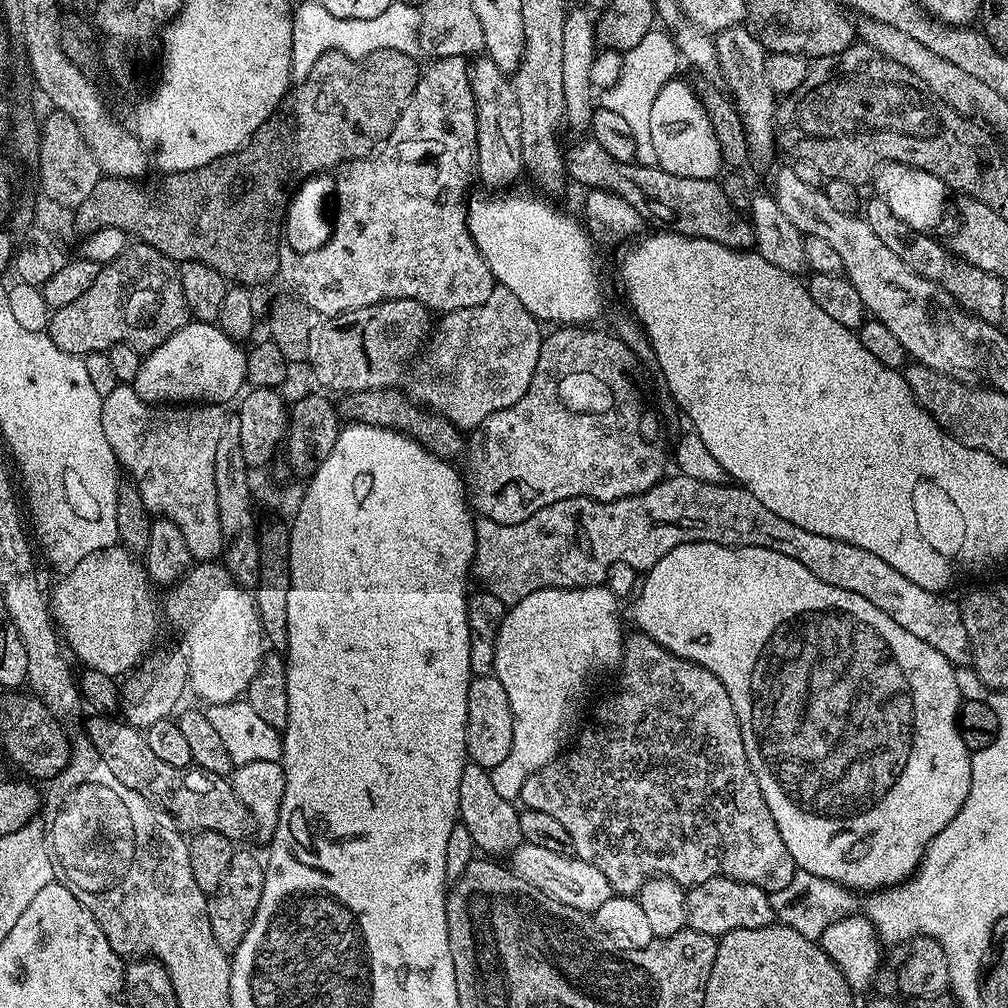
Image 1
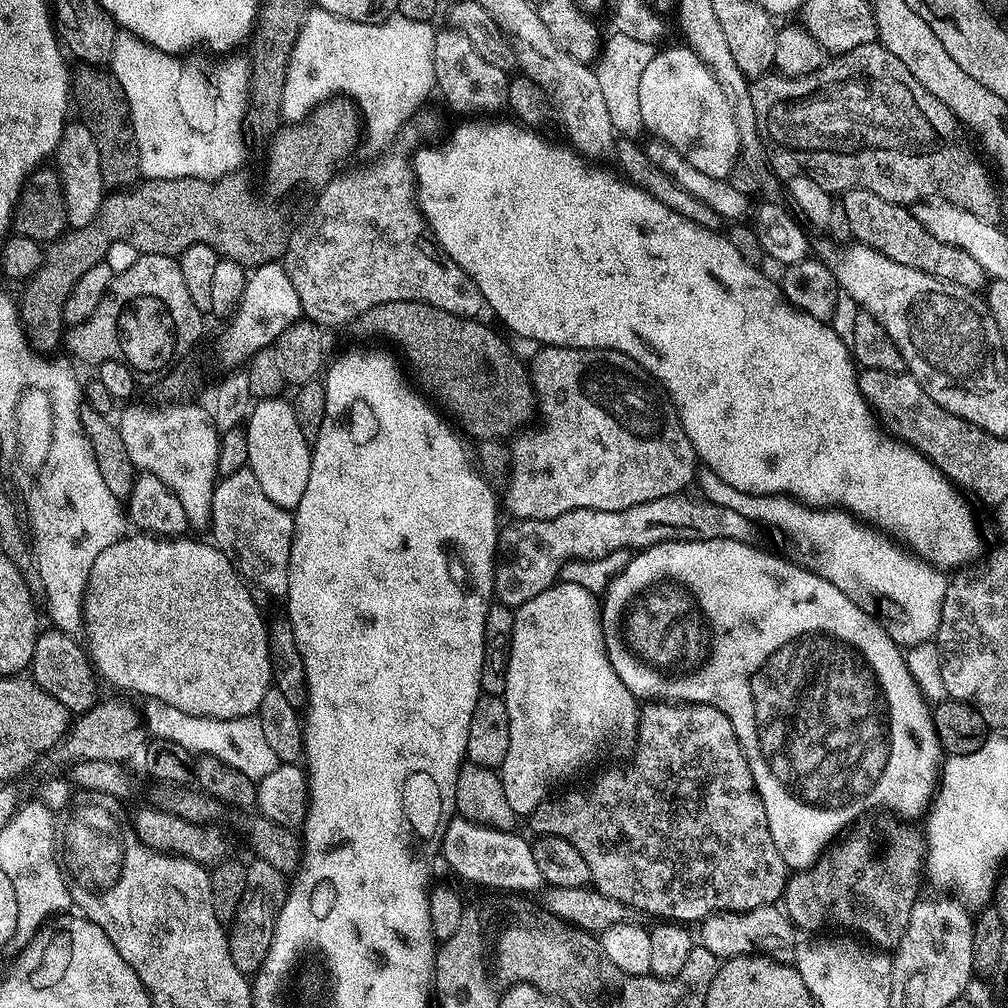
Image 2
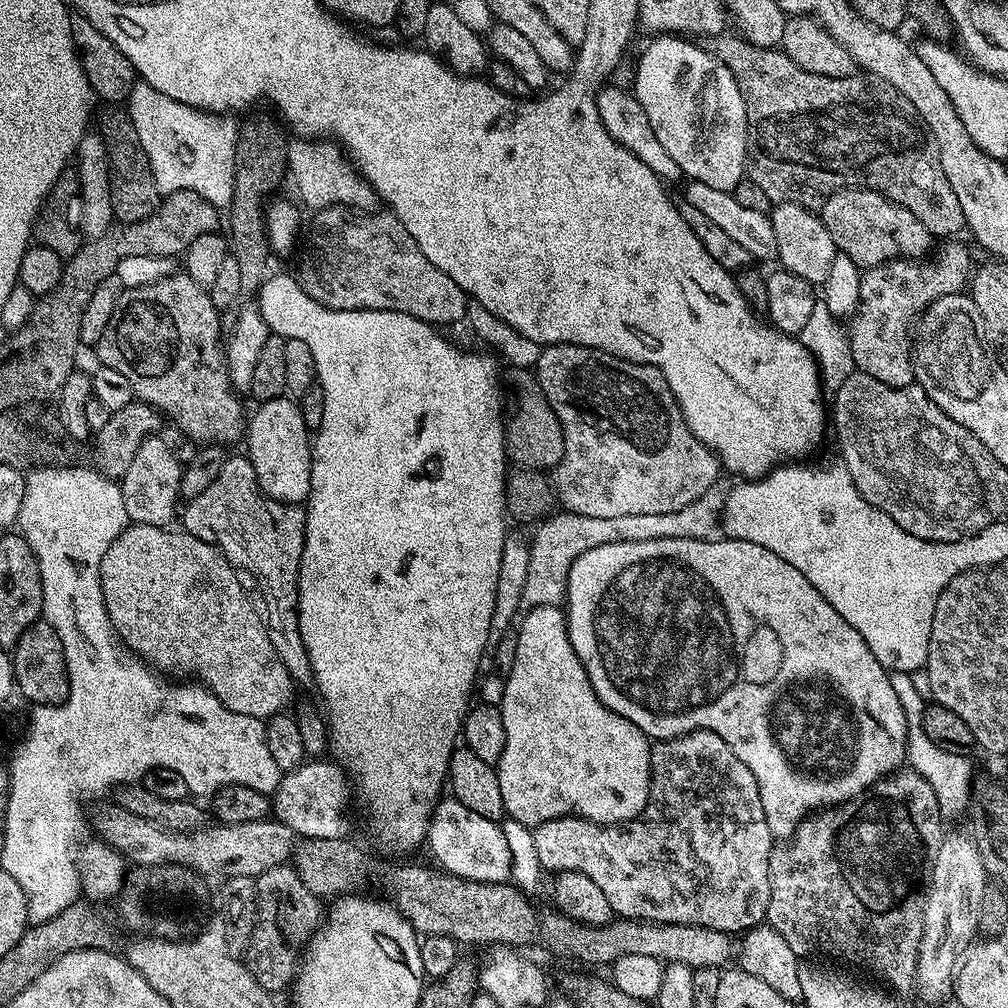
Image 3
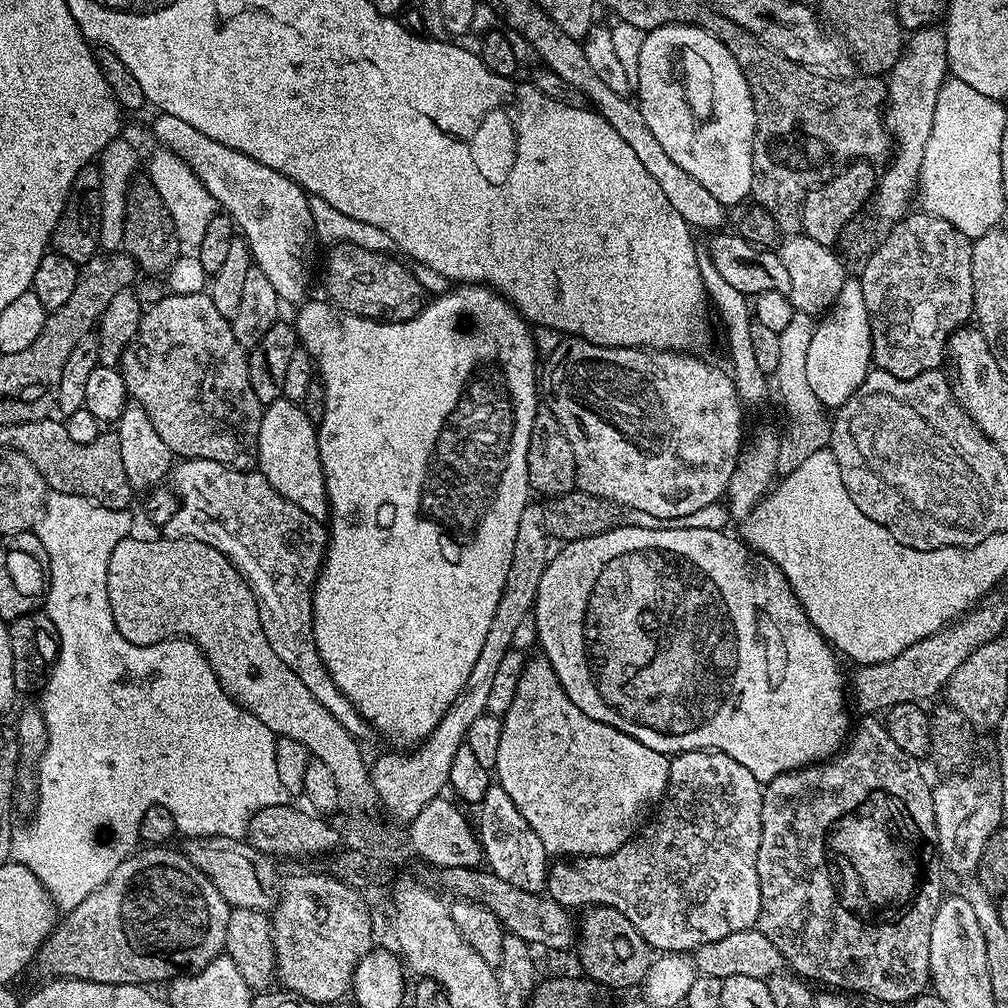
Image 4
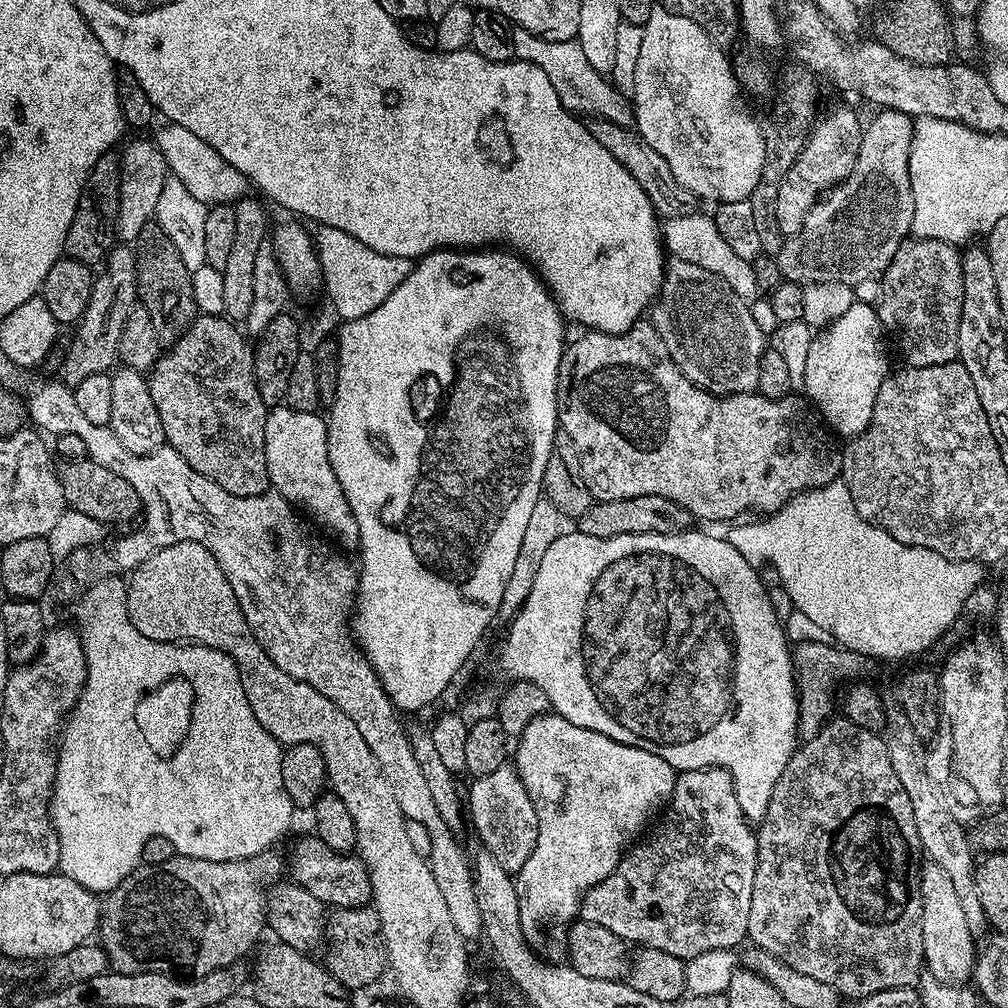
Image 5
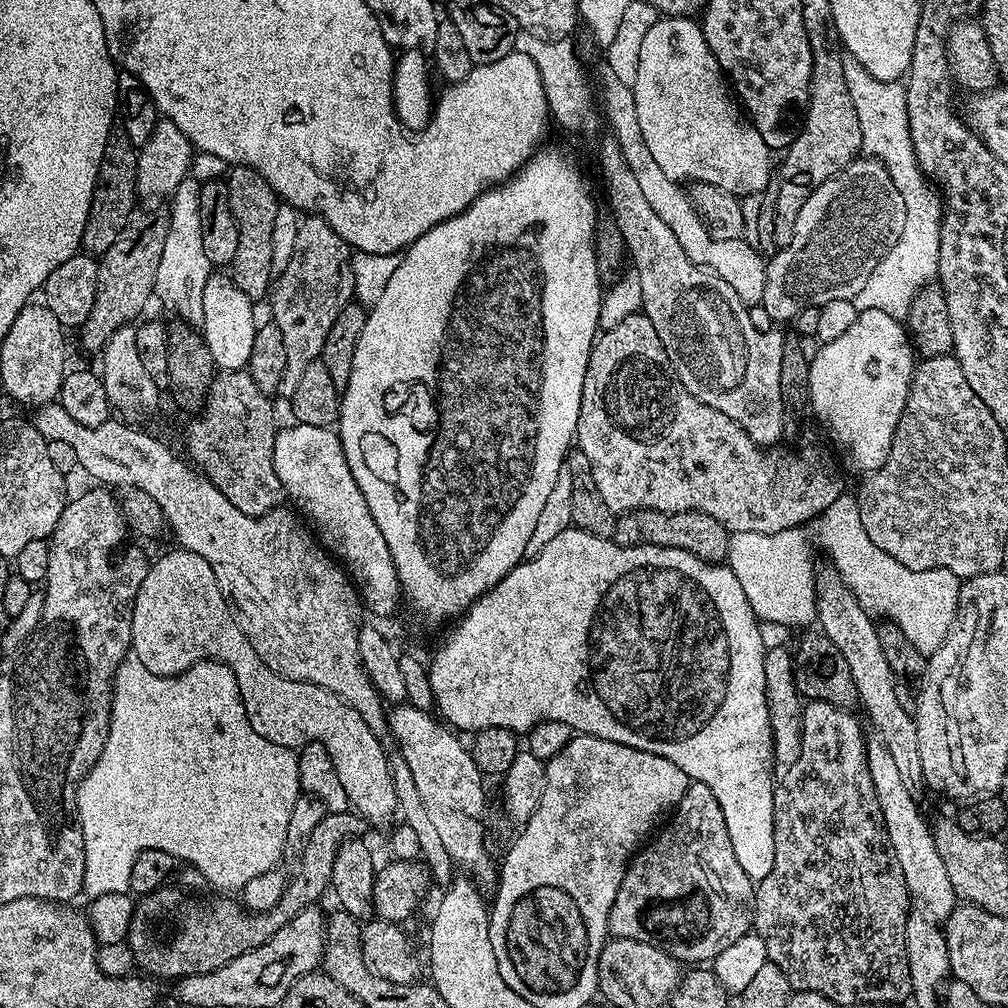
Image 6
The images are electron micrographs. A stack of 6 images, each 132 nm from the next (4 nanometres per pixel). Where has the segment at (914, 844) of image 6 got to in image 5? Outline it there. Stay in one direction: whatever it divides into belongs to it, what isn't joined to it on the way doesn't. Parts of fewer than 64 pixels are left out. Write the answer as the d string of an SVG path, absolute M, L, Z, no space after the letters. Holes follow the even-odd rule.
M928 862L921 867L920 896L924 900L922 902L920 925L922 926L922 950L924 951L924 963L927 971L940 980L949 982L967 981L971 977L972 965L976 962L978 952L976 945L973 944L975 941L970 926L966 926L966 914L962 910L962 901L954 890L954 882L950 882L950 877L946 874L946 870L942 870L942 866Z

